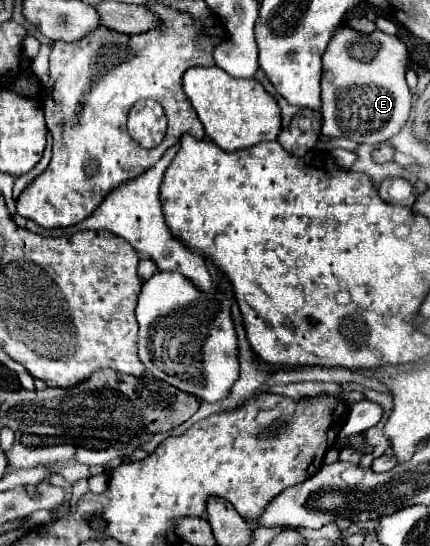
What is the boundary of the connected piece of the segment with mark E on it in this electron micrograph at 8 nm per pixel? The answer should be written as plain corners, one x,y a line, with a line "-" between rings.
349,26
335,28
331,44
323,54
323,78
321,78
321,116
323,116
323,136
343,136
357,144
379,144
395,136
407,122
411,110
411,90
405,82
405,72
409,64
407,46
397,38
375,30
371,34
361,34

